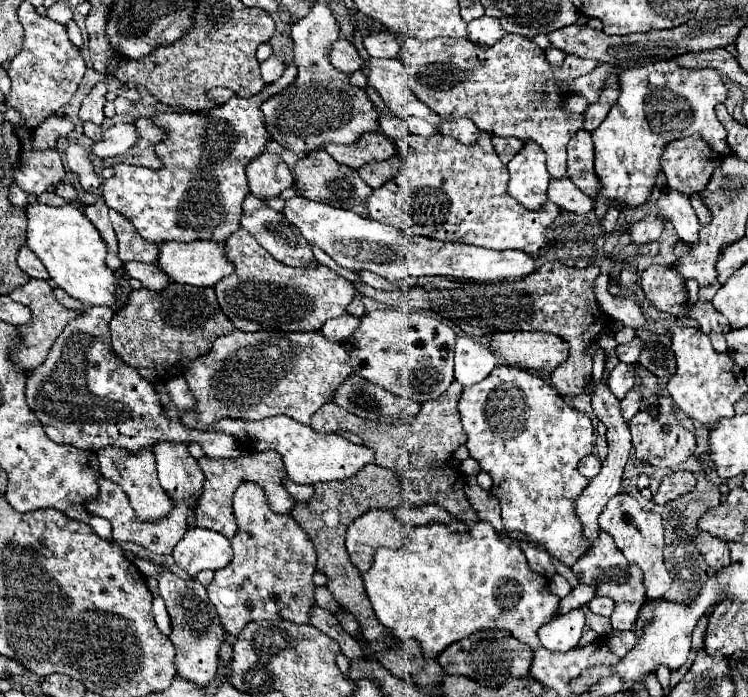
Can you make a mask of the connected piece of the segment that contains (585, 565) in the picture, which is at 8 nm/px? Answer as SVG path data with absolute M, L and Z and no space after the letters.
M600 531L598 543L572 565L572 571L580 583L596 587L596 595L606 595L614 601L616 609L610 617L612 629L618 629L618 631L632 629L632 625L638 617L638 611L640 611L642 603L646 601L646 591L642 585L642 573L638 571L638 567L632 567L632 563L622 555L622 551L616 547L612 535L606 535L606 531Z

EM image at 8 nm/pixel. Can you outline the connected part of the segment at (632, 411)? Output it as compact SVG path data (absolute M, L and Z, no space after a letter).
M630 391L630 393L622 399L620 409L622 409L622 417L624 417L626 423L640 411L640 403L642 403L640 399L642 399L642 393L638 393L638 391Z

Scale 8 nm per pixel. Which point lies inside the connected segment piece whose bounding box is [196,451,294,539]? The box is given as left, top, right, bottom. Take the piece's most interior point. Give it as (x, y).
(214, 510)

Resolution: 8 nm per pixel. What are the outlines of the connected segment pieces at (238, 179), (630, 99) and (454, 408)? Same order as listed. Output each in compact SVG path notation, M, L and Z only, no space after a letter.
M289 64L282 79L264 87L262 93L250 99L232 97L228 103L210 111L162 111L154 115L152 121L166 131L166 137L154 145L156 157L164 167L152 171L144 167L126 169L126 163L114 165L114 177L106 179L102 185L108 207L120 211L138 233L152 243L198 239L226 241L238 231L242 201L250 193L244 169L270 141L260 105L278 91L284 91L297 73L297 67Z
M658 61L622 71L618 75L618 91L618 101L600 127L592 131L594 165L602 183L594 207L598 217L604 217L610 201L622 201L628 207L642 205L654 189L662 147L678 137L698 133L720 155L730 153L730 147L726 147L726 131L714 113L714 107L728 95L718 71L686 69L674 61Z
M454 381L446 393L442 393L434 401L426 401L420 405L420 413L406 421L406 423L394 423L394 425L382 425L376 421L360 419L336 403L322 405L313 415L310 426L320 433L334 433L340 429L352 431L358 437L362 437L364 445L374 449L376 453L376 465L392 469L396 473L402 473L404 487L406 487L406 503L412 507L436 503L444 507L446 511L456 516L460 515L466 523L476 523L478 515L472 509L472 505L464 505L468 501L466 497L466 481L462 477L462 471L450 465L452 453L466 443L466 433L462 431L460 413L458 413L458 401L462 395L462 385Z

